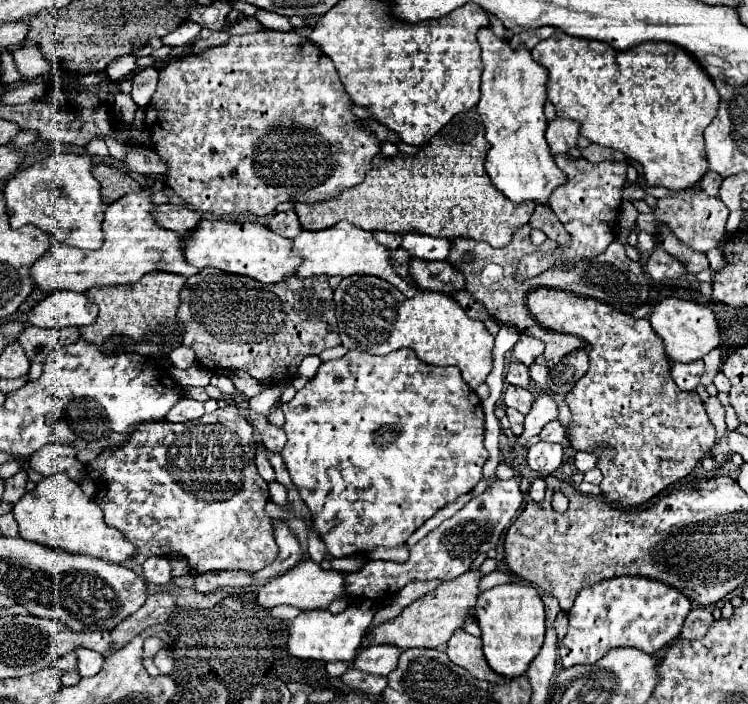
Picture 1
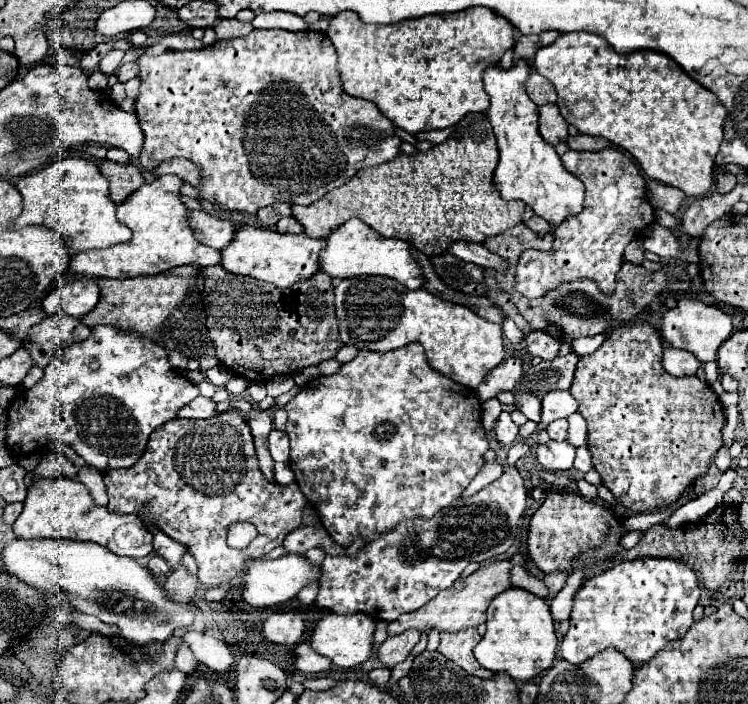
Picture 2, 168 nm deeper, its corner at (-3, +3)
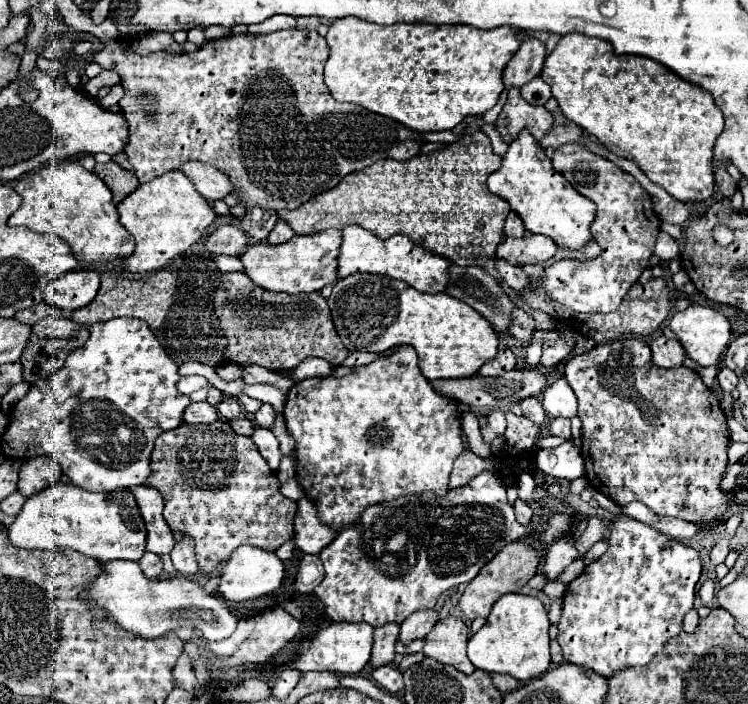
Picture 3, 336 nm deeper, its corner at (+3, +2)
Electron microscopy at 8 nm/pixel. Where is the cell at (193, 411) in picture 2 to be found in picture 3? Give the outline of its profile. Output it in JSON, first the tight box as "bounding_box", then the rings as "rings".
{"bounding_box":[183,401,219,425],"rings":[[[205,401],[205,403],[191,403],[191,405],[185,409],[183,419],[185,419],[185,423],[203,423],[203,425],[209,425],[209,423],[217,421],[219,415],[217,415],[217,409],[211,407],[211,405]]]}

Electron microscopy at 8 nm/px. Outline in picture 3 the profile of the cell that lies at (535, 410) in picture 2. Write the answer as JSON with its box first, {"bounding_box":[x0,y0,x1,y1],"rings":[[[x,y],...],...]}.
{"bounding_box":[521,397,545,423],"rings":[[[529,397],[529,399],[523,399],[521,401],[521,409],[523,409],[523,415],[527,419],[531,419],[533,423],[543,423],[545,421],[545,411],[543,411],[543,405],[537,397]]]}

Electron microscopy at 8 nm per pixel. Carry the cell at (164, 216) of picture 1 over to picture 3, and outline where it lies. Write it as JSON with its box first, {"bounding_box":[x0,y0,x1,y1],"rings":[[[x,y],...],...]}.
{"bounding_box":[205,225,249,255],"rings":[[[221,225],[209,235],[209,243],[205,243],[207,251],[217,255],[243,255],[247,245],[249,237],[235,225]]]}

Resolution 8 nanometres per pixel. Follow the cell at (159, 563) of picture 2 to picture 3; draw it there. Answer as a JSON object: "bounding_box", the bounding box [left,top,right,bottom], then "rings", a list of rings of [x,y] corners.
{"bounding_box":[139,551,163,579],"rings":[[[149,551],[139,559],[139,567],[141,567],[143,575],[149,579],[157,579],[163,573],[163,563],[161,563],[159,555],[149,553]]]}

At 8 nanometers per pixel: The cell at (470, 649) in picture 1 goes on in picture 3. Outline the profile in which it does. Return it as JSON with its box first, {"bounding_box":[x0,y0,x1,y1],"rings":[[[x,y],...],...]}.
{"bounding_box":[423,615,475,675],"rings":[[[447,615],[425,637],[423,653],[425,657],[433,657],[445,665],[453,665],[461,673],[469,675],[475,671],[475,667],[465,653],[467,641],[467,621],[463,617]]]}

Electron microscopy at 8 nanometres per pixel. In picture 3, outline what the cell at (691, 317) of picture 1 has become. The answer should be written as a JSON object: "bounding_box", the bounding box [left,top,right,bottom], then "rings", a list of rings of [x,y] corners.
{"bounding_box":[669,305,731,367],"rings":[[[689,305],[685,311],[679,311],[671,317],[669,327],[677,333],[681,345],[685,347],[687,355],[697,361],[701,367],[717,365],[721,355],[725,353],[729,341],[731,341],[731,325],[729,321],[715,309],[705,305]]]}

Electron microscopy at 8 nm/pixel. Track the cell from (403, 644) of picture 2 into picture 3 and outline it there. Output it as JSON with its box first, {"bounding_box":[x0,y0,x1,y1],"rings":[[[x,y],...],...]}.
{"bounding_box":[399,607,441,647],"rings":[[[431,607],[431,609],[417,611],[417,613],[409,615],[405,619],[405,623],[401,625],[401,635],[399,635],[403,645],[407,647],[413,639],[425,637],[435,627],[435,623],[439,621],[439,613],[441,613],[441,607]]]}

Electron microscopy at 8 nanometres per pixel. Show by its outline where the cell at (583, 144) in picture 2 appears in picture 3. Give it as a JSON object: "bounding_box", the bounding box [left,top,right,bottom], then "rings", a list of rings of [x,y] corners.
{"bounding_box":[539,109,585,149],"rings":[[[559,109],[553,111],[553,127],[549,129],[549,135],[545,135],[543,139],[539,139],[539,145],[543,149],[547,147],[561,147],[565,143],[571,143],[571,141],[581,141],[585,137],[583,129],[579,125],[575,125],[573,121],[569,121]]]}

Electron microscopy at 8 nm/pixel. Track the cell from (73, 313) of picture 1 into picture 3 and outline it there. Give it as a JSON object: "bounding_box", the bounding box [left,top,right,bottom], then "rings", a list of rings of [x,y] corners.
{"bounding_box":[43,269,99,313],"rings":[[[93,269],[83,271],[69,271],[57,279],[53,279],[43,297],[51,305],[71,313],[79,307],[89,305],[99,291],[99,273]]]}

